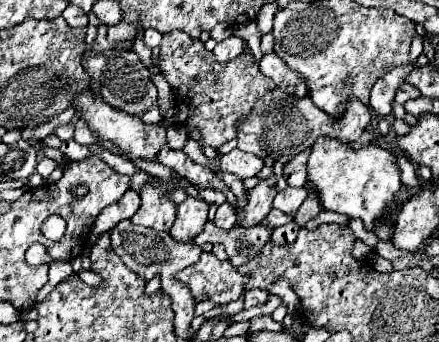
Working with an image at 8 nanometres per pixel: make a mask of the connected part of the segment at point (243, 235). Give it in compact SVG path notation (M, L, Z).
M207 223L203 233L195 237L195 245L203 243L221 243L233 263L233 267L241 267L243 263L249 263L249 259L255 259L259 255L259 249L263 249L271 241L271 227L255 225L255 227L233 227L231 231L219 229L215 223Z

